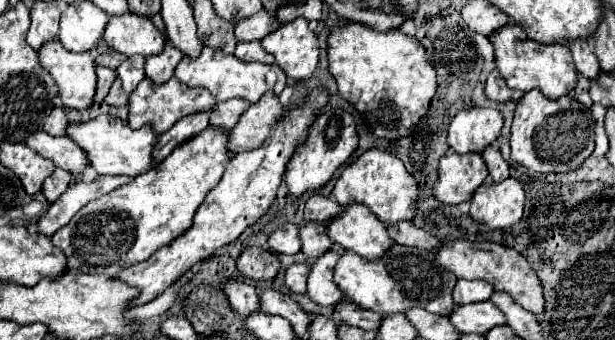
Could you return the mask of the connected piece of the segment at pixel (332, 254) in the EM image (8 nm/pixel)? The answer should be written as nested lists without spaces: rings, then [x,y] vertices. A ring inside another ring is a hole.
[[[334,246],[330,252],[322,254],[314,264],[312,264],[312,272],[308,278],[308,296],[320,304],[320,306],[336,306],[338,302],[342,302],[346,296],[340,288],[336,288],[332,276],[334,276],[334,264],[338,262],[338,258],[342,256],[340,246]]]

